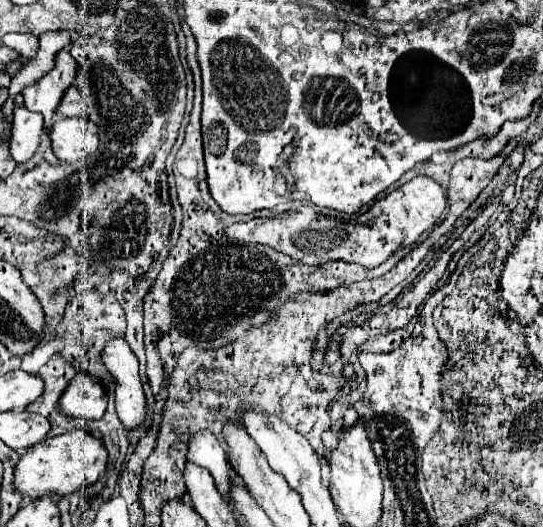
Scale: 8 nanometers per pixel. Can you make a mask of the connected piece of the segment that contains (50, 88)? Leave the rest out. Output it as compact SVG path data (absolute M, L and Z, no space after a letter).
M62 48L54 56L54 68L46 72L36 84L30 84L22 88L24 104L28 110L40 112L44 116L44 124L50 130L52 116L58 106L58 102L64 96L64 90L74 82L76 76L76 62L70 56L68 48Z

